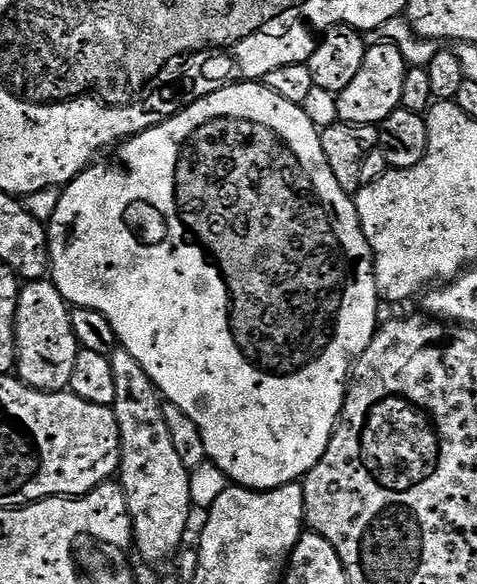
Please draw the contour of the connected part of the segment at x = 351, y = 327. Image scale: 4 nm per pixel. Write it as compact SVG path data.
M260 81L255 82L234 82L224 86L221 90L211 92L202 98L196 98L188 106L180 109L175 114L170 114L164 120L150 125L141 134L134 134L132 138L122 141L116 147L117 158L121 162L105 162L102 166L90 165L79 177L73 179L68 186L61 190L59 208L55 208L55 216L47 223L49 236L49 264L51 267L51 281L59 293L63 295L70 307L82 310L94 310L103 316L111 324L115 332L120 349L128 352L137 363L147 372L147 376L157 387L162 399L165 402L175 404L199 428L199 436L203 436L203 448L208 461L223 468L223 472L229 477L230 483L238 486L245 486L248 490L274 490L280 486L286 486L289 482L300 483L306 474L309 474L323 460L323 452L327 452L327 444L331 440L333 430L337 427L337 421L341 418L341 409L345 403L345 387L357 357L371 344L374 334L377 332L379 317L377 318L377 281L373 275L373 249L369 246L367 236L361 227L361 221L357 215L357 203L343 188L339 188L339 180L331 173L327 164L327 156L323 156L323 144L321 143L321 131L307 116L307 112L301 107L291 104L291 100L283 100L271 88L267 88Z

